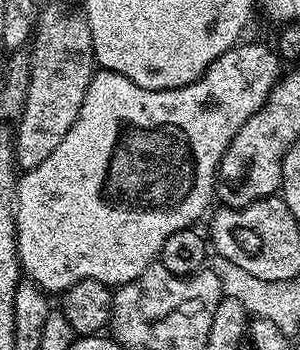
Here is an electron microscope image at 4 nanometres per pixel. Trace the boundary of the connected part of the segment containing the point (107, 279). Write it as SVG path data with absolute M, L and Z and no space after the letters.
M237 43L222 54L210 67L200 76L197 81L189 85L183 85L177 89L163 89L154 91L146 87L138 87L126 75L118 75L109 69L97 68L90 79L90 87L86 87L86 99L82 99L82 107L78 111L78 119L74 119L74 127L66 131L66 139L54 147L50 159L38 167L27 170L16 183L16 250L20 267L25 278L35 281L39 289L43 289L49 295L63 295L74 283L82 279L94 279L109 287L119 287L138 279L142 271L149 269L159 258L162 251L162 243L174 231L193 228L196 220L209 212L208 204L213 204L216 178L220 172L220 160L230 147L234 135L258 111L270 95L272 88L282 76L281 62L275 48L268 45L244 45Z

